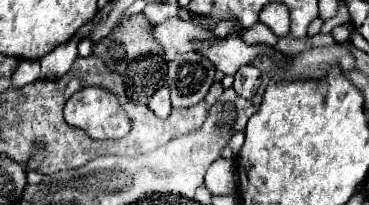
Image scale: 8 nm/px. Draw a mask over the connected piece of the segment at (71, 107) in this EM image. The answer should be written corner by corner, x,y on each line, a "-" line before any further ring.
84,88
76,92
64,106
64,118
68,124
82,128
88,132
88,136
96,140
106,140
106,138
122,138
130,130
130,122
124,114
124,110
118,106
118,100
112,92
104,88

